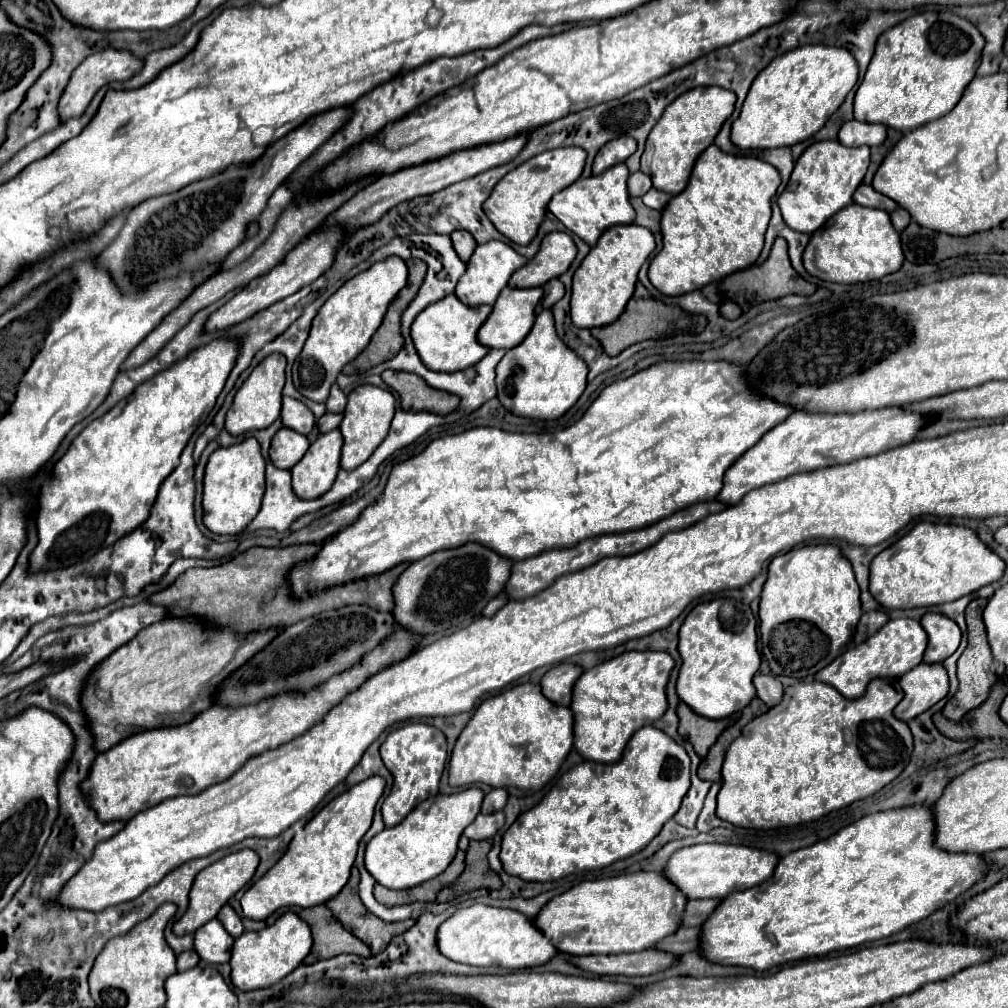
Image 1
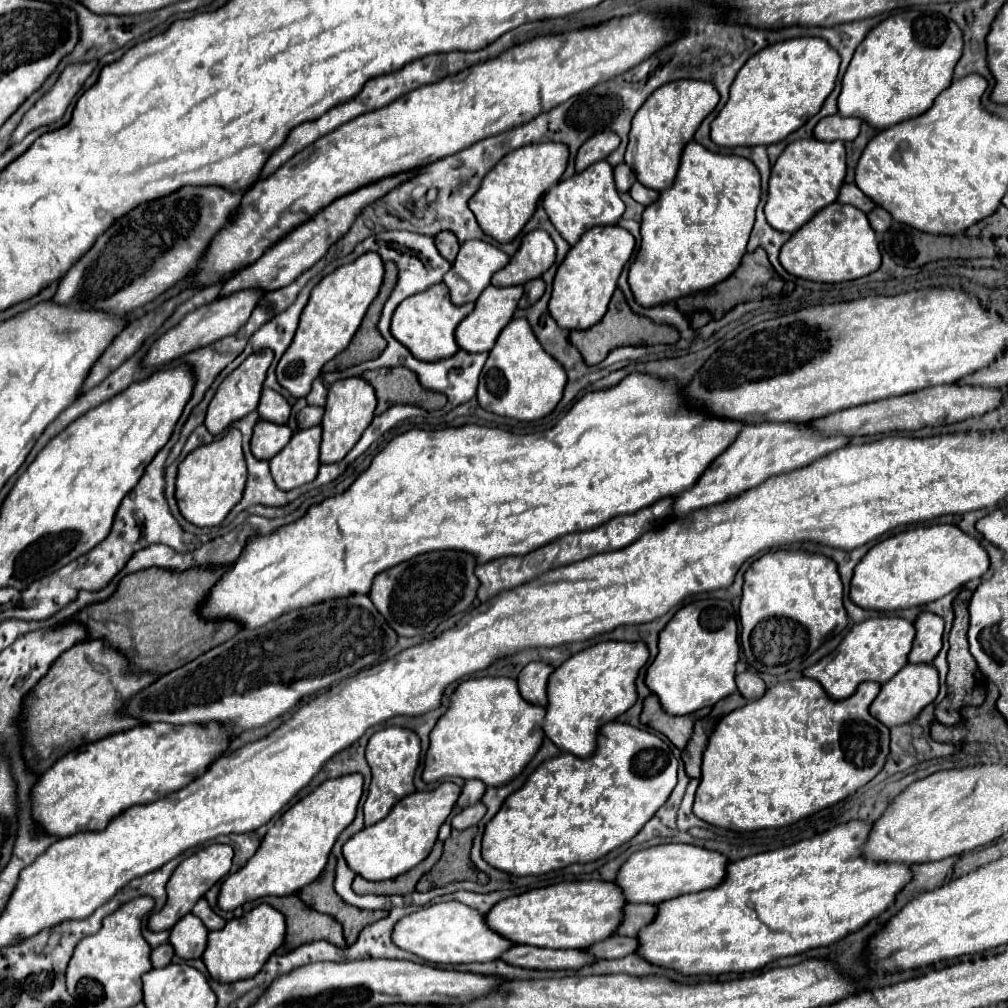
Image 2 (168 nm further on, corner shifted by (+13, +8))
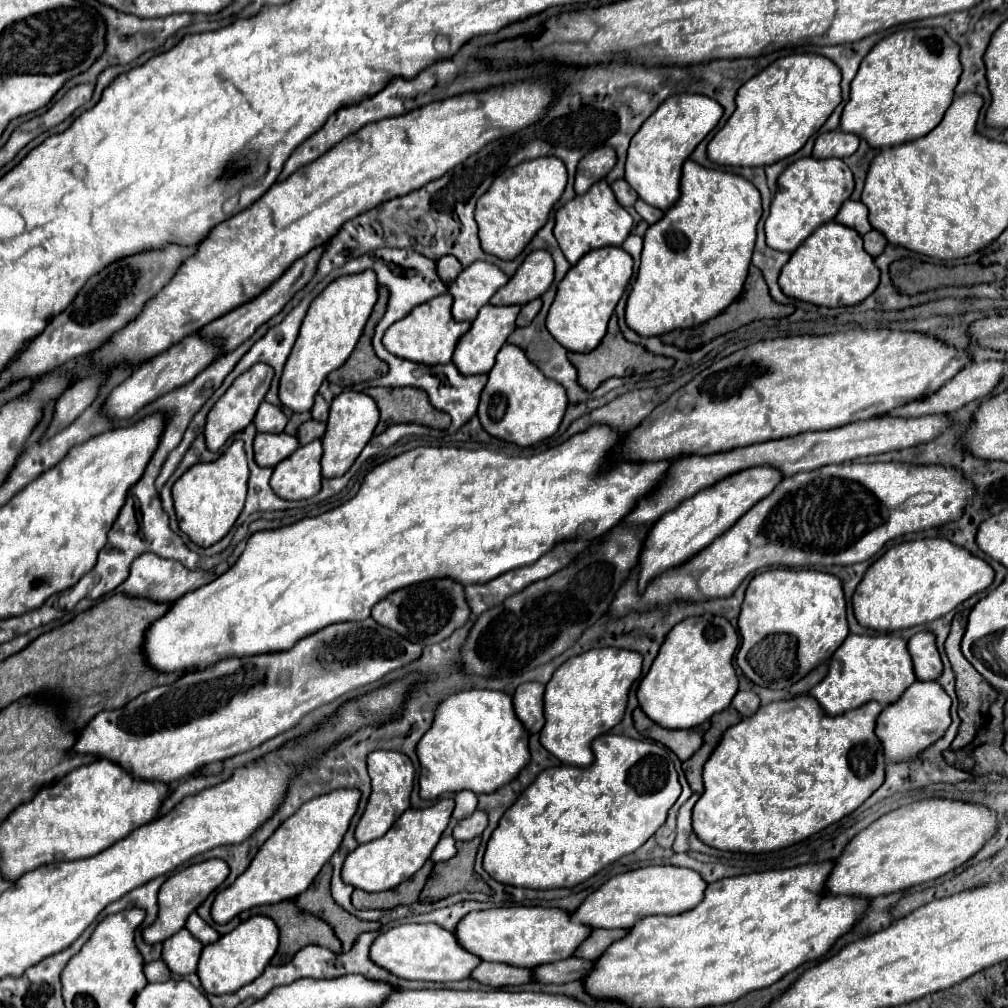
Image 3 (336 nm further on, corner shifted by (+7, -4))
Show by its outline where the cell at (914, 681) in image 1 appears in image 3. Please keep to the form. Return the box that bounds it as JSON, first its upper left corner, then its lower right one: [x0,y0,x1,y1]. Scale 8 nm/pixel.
[876,681,950,759]

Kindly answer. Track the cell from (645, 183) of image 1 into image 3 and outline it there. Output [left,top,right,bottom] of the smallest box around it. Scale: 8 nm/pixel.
[612,179,638,207]

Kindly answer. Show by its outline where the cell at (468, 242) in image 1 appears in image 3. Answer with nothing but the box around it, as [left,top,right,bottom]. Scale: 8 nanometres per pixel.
[436,255,462,285]

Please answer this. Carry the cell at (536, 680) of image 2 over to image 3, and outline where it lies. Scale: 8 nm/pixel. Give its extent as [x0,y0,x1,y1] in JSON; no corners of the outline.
[514,683,544,733]

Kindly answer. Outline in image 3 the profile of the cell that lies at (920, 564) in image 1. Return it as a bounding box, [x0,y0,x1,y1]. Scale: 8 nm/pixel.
[852,539,994,631]

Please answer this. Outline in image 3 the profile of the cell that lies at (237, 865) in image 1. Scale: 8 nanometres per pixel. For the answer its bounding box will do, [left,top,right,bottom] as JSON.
[142,859,230,943]

